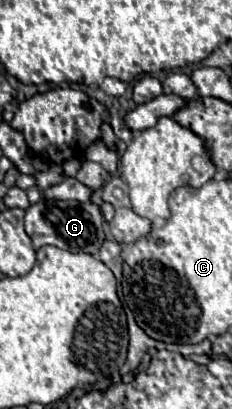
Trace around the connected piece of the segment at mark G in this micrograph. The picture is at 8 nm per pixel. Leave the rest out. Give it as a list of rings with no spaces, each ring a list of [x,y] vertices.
[[[40,199],[36,205],[26,209],[24,217],[26,233],[32,239],[34,249],[44,245],[54,245],[58,249],[66,249],[70,253],[88,253],[98,257],[98,251],[104,243],[104,217],[98,205],[92,201],[44,201]]]

